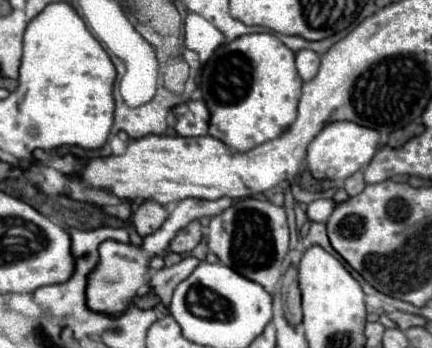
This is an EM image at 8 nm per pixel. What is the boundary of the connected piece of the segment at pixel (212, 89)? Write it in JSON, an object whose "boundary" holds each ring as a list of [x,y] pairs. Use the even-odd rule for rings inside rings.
{"boundary":[[[253,33],[221,45],[203,65],[199,85],[211,113],[209,135],[235,151],[247,151],[275,139],[295,121],[303,81],[295,69],[291,49],[271,33]]]}

